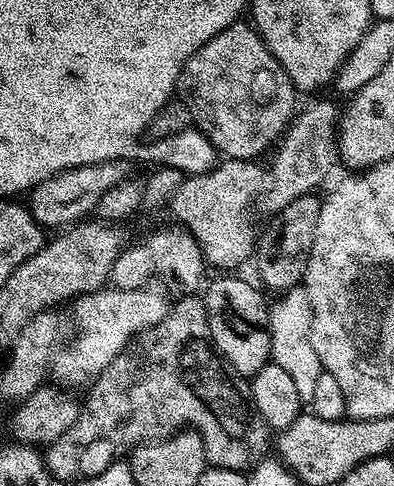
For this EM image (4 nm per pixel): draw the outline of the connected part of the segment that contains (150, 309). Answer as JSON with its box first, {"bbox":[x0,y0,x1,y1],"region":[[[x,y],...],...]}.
{"bbox":[52,289,168,389],"region":[[[103,289],[92,291],[88,295],[79,295],[77,299],[73,300],[72,308],[74,307],[74,319],[78,322],[78,336],[71,341],[70,348],[67,351],[62,349],[57,352],[52,364],[53,382],[66,389],[75,389],[74,387],[82,386],[82,388],[85,388],[93,383],[100,373],[104,373],[104,369],[108,369],[108,365],[112,365],[114,358],[129,345],[131,339],[141,335],[149,327],[154,327],[160,321],[164,321],[168,310],[168,302],[166,303],[165,297],[160,292],[152,290],[154,289],[109,295],[109,290]]]}

